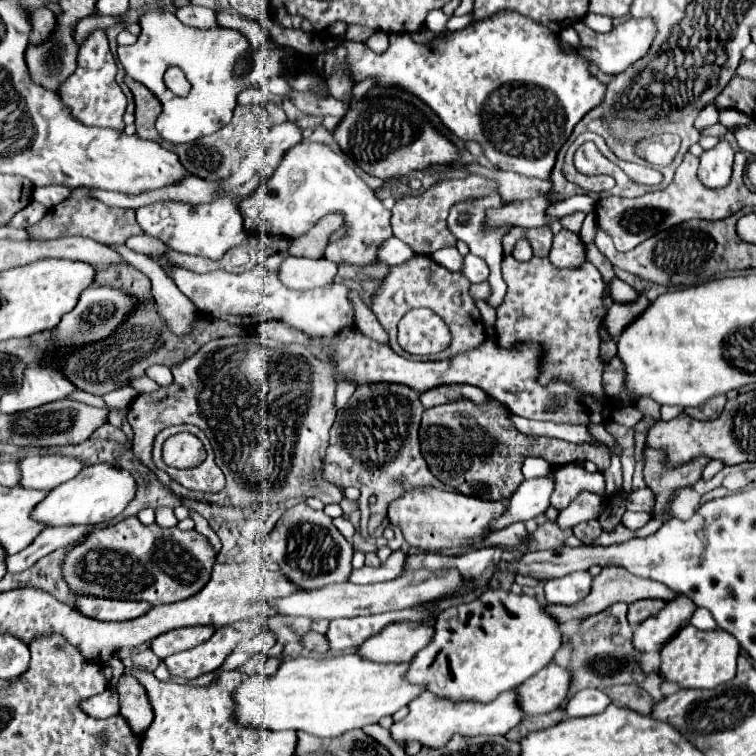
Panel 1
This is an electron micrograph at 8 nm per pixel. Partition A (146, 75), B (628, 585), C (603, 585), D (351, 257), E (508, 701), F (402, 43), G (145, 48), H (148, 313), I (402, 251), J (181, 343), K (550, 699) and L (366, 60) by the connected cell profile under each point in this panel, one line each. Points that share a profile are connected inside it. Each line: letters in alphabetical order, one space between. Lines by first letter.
A G
B C
D
E
F L
H J
I
K

